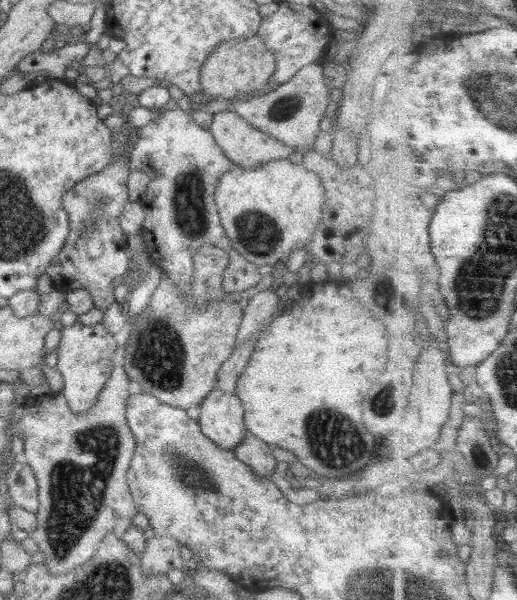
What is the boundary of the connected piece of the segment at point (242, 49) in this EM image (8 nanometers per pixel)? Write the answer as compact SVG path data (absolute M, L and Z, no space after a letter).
M258 36L229 39L208 54L199 70L199 82L204 93L210 98L229 100L245 93L255 95L259 89L264 88L275 72L275 57Z

